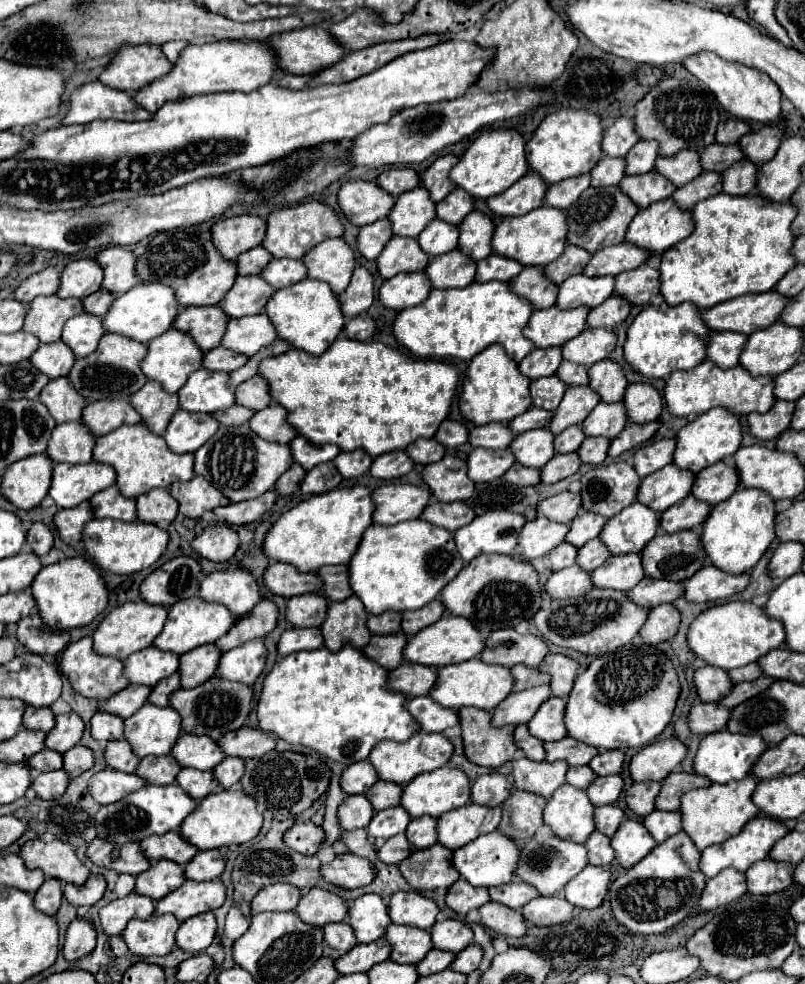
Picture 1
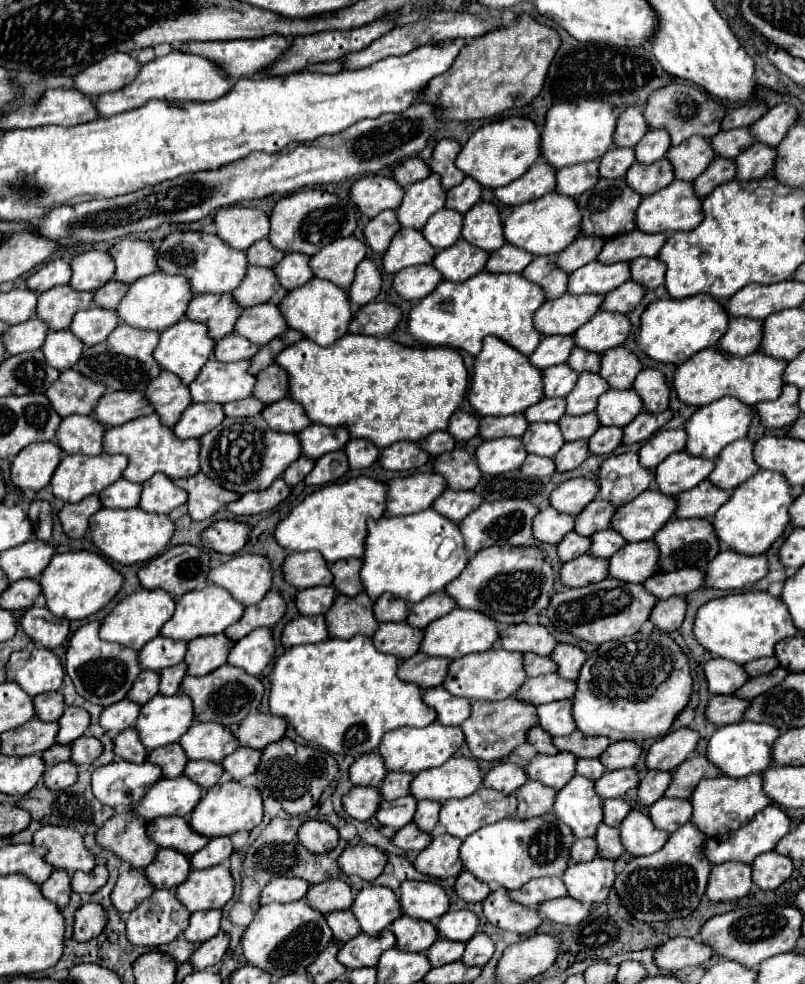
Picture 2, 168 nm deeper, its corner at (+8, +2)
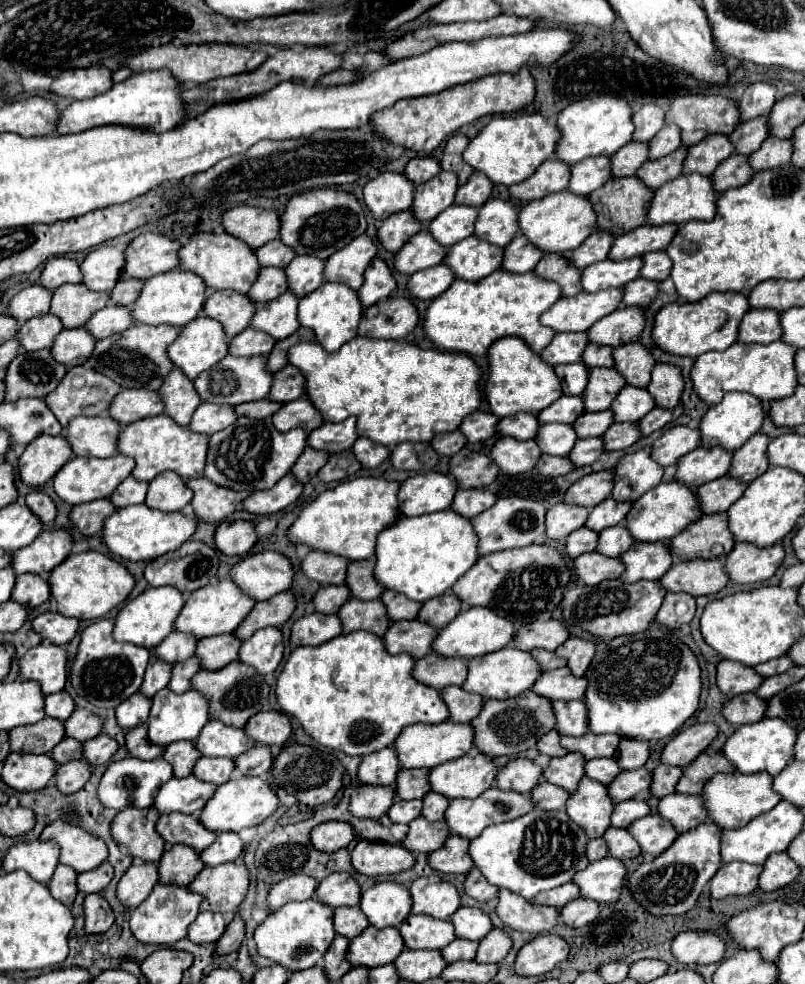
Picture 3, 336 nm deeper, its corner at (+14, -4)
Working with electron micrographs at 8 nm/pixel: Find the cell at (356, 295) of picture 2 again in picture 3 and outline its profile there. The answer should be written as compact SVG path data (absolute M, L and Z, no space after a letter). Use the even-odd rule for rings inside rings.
M375 257L365 271L365 283L359 289L359 299L361 299L363 307L369 307L369 305L385 299L395 287L397 287L397 281L393 277L393 271L389 269L389 265L383 259Z

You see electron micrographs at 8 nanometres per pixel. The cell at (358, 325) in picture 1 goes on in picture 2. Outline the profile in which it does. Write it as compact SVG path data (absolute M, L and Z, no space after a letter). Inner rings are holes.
M367 303L353 315L349 331L359 335L387 335L399 321L401 311L391 303Z

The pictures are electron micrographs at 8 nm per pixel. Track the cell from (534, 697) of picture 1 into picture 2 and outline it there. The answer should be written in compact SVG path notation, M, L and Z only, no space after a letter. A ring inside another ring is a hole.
M551 673L527 679L515 697L537 707L559 699L571 699L573 693L575 693L575 681L565 681L557 673Z

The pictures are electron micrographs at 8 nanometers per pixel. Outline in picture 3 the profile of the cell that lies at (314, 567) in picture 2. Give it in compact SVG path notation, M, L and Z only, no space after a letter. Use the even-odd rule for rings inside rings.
M311 551L303 561L301 569L309 579L319 581L321 585L341 585L345 583L345 569L351 561L345 557L333 557L333 553Z

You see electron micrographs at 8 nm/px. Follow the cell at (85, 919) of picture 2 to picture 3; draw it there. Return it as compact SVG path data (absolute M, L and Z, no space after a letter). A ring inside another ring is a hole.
M87 895L85 899L85 931L87 933L103 933L115 921L115 915L101 895Z

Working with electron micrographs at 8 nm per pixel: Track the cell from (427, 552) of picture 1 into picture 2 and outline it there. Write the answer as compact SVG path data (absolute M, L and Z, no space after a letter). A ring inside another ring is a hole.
M427 509L407 517L381 517L367 523L365 553L361 559L361 585L373 601L383 593L391 593L407 603L417 603L445 589L449 581L461 575L467 565L467 551L459 527L433 509Z

